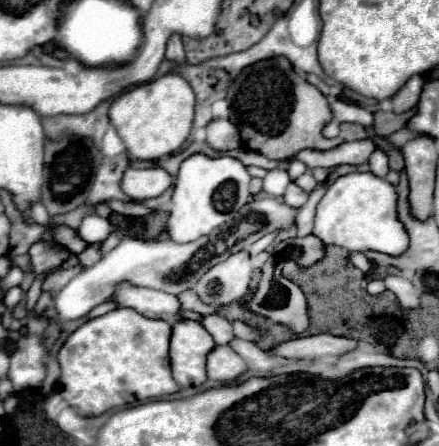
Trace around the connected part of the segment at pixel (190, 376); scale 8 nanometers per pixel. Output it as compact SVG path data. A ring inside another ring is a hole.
M176 321L170 337L170 365L178 385L190 387L206 381L206 355L214 347L212 335L196 321Z

